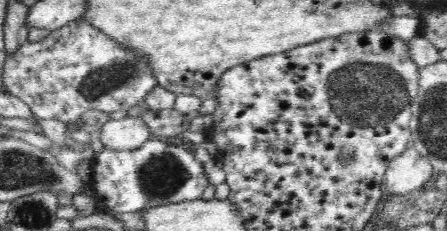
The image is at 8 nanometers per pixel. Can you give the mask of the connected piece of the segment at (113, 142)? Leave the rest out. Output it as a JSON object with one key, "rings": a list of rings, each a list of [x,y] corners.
{"rings":[[[126,115],[122,119],[110,119],[103,126],[98,127],[101,132],[95,138],[96,144],[98,147],[106,147],[110,151],[134,151],[134,149],[140,149],[146,141],[153,137],[150,128],[140,116]]]}

